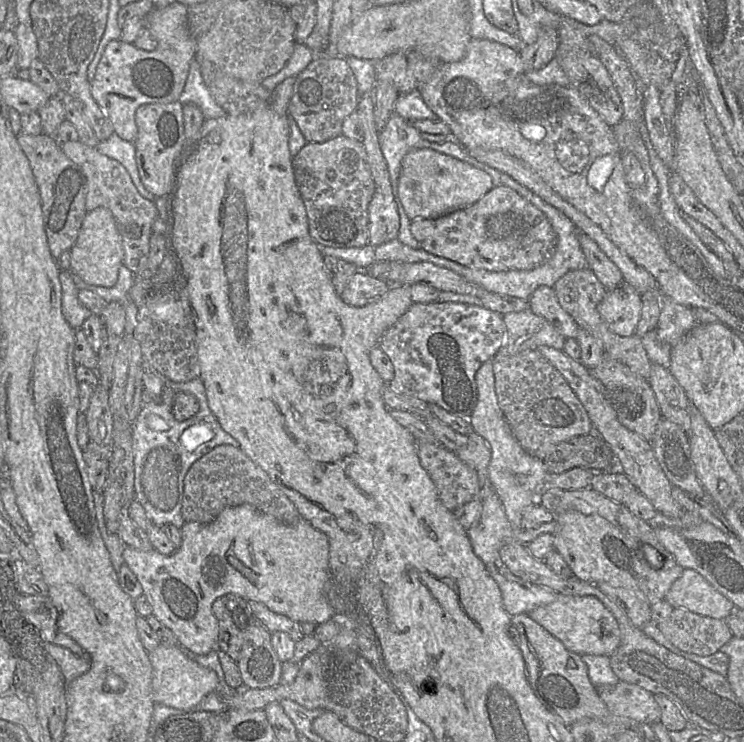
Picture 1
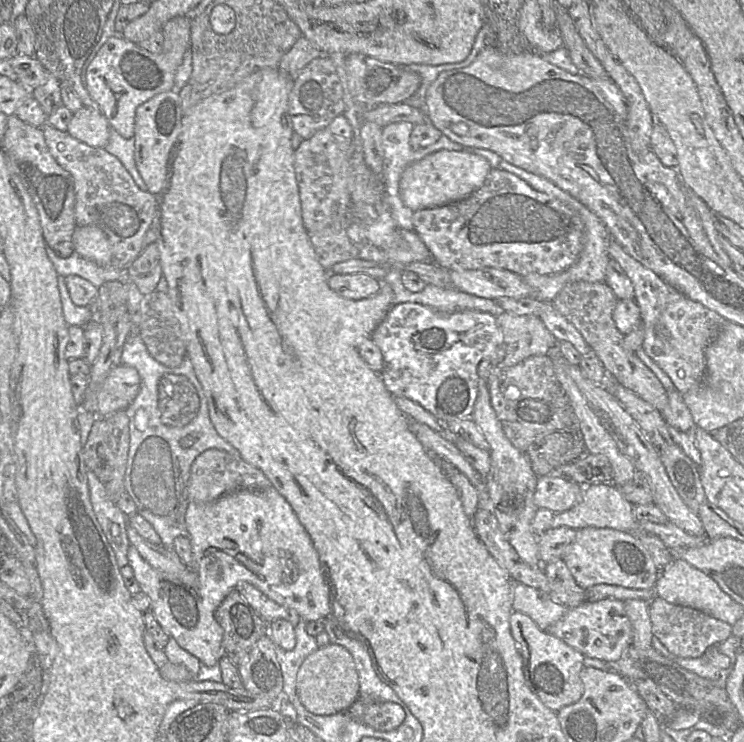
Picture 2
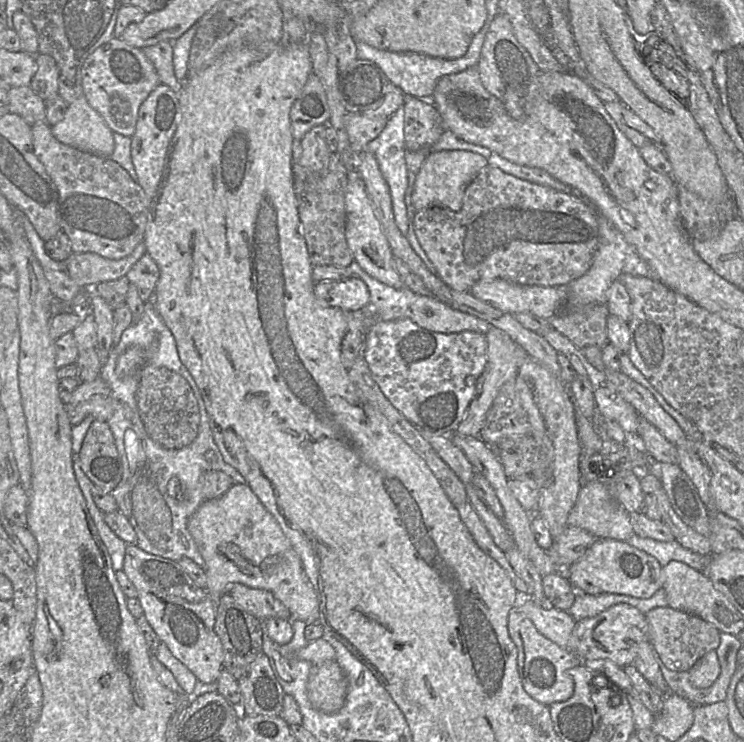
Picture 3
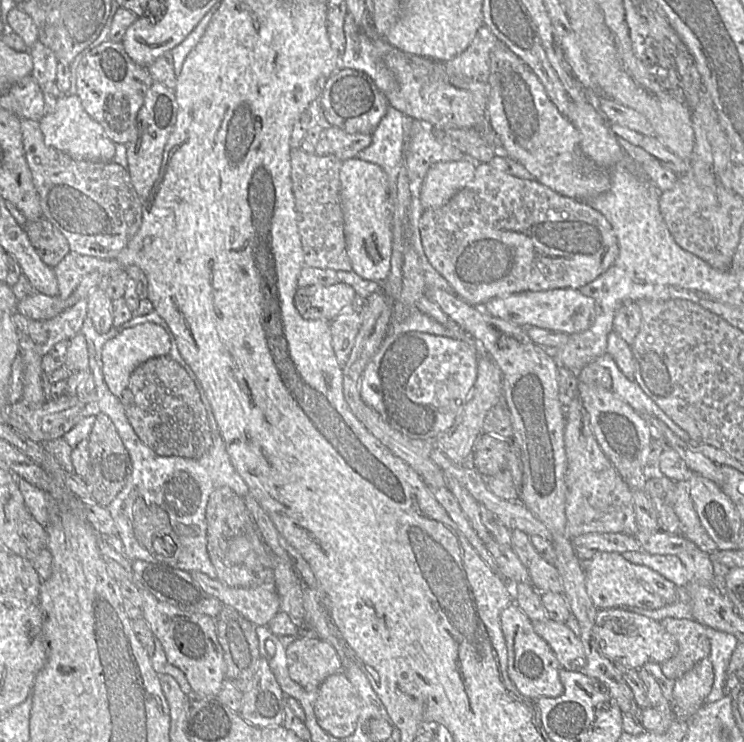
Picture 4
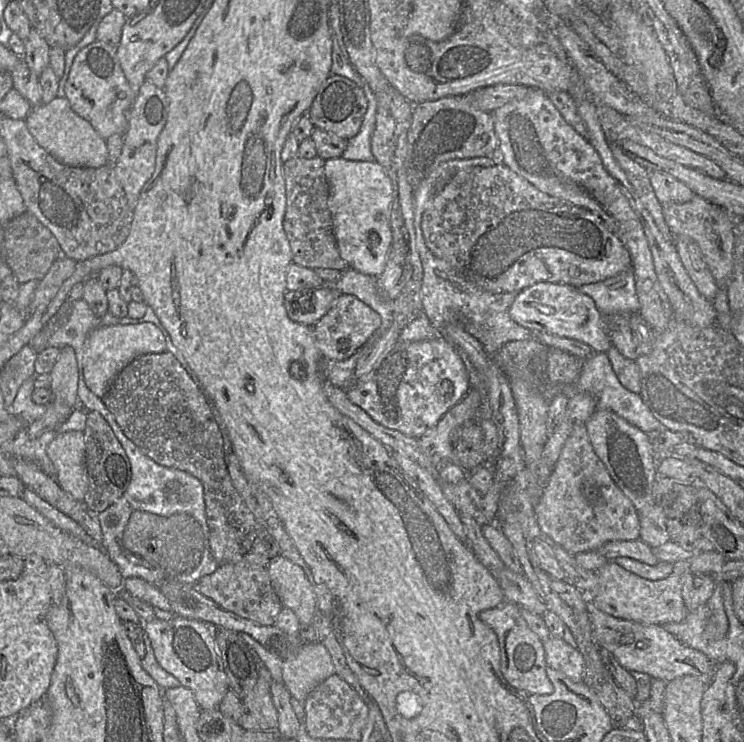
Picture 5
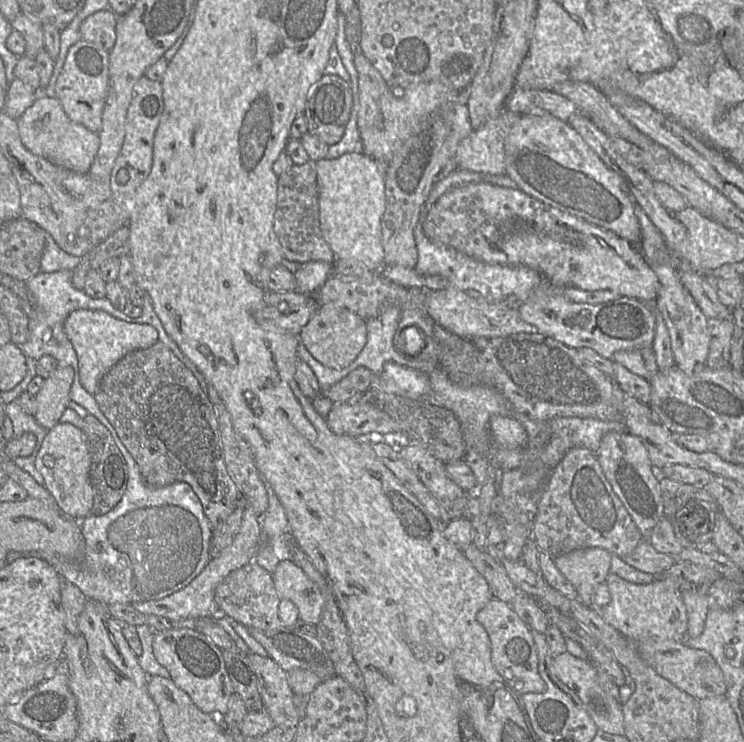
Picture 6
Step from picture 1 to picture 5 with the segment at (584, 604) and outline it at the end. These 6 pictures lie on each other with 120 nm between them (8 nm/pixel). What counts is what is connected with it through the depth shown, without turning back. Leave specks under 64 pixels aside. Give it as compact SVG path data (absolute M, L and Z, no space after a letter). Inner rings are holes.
M586 596L586 605L598 646L611 652L626 670L646 673L653 679L665 682L686 675L698 677L706 685L712 682L718 665L703 652L681 643L662 625L648 625L615 618L599 610L590 596Z

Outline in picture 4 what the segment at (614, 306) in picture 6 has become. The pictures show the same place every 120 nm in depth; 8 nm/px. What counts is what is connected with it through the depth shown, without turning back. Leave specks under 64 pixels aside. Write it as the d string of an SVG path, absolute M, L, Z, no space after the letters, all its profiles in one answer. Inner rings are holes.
M555 288L541 291L524 291L501 298L493 298L482 306L489 315L519 327L536 326L568 335L587 330L594 319L594 300L578 289Z

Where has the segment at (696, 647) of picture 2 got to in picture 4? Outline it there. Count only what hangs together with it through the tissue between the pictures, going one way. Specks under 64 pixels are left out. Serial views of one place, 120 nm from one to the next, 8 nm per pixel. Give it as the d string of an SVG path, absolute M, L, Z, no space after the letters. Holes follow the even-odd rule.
M671 617L659 623L678 644L678 653L661 663L661 670L668 679L677 680L709 656L710 641L704 625L694 619Z

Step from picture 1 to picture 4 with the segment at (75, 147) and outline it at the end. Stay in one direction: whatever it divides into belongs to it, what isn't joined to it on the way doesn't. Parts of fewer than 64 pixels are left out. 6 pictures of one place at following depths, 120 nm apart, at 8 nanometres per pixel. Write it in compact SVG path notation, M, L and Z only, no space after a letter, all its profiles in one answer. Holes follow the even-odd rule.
M21 119L20 123L25 158L43 217L65 236L70 252L115 259L138 231L142 221L142 201L127 169L114 161L73 159L45 144L38 121Z

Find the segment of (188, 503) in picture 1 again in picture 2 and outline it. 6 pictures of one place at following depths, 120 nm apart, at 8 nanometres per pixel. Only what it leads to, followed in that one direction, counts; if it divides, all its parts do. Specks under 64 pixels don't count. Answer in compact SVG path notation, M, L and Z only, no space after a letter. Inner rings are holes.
M213 448L206 450L193 461L188 480L188 497L190 503L208 503L239 490L262 491L270 487L270 481L260 469L248 464L239 455Z

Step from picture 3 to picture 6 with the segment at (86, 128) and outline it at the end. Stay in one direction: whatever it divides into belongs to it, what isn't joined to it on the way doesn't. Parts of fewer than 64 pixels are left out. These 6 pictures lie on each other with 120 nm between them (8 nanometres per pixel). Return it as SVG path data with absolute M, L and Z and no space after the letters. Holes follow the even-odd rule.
M43 90L37 99L17 119L23 145L33 154L43 157L59 167L78 173L88 173L99 149L98 133L71 121L56 97L48 97Z

